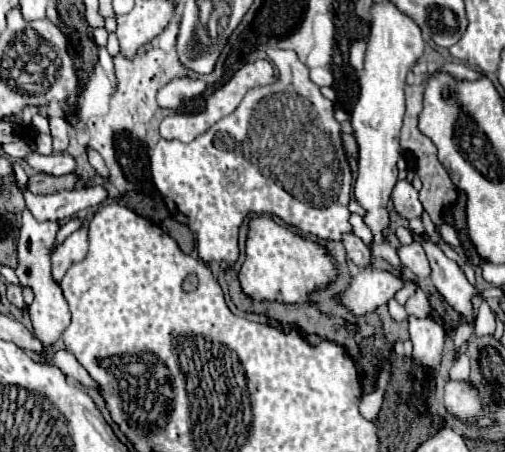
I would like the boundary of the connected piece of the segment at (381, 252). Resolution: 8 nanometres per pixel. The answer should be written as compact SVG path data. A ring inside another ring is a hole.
M380 245L380 247L374 247L374 257L390 261L396 269L400 269L400 267L402 267L402 265L400 265L400 261L398 261L396 249L394 249L394 247L390 247L390 245Z

